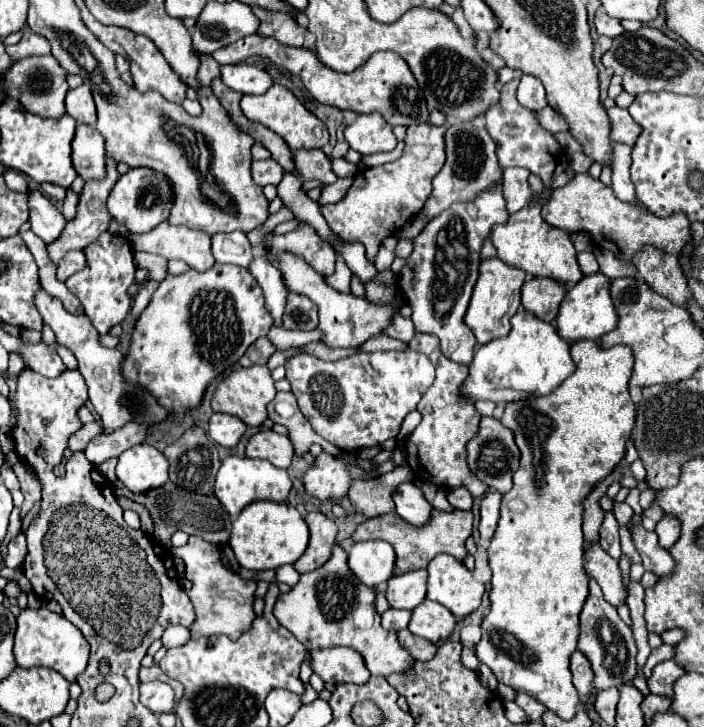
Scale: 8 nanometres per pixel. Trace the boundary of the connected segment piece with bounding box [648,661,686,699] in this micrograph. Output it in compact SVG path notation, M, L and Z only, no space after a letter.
M674 661L658 663L658 665L654 667L652 677L648 679L648 689L650 689L650 693L654 693L654 695L664 695L664 697L670 697L670 699L672 699L672 695L674 695L672 685L674 685L674 681L676 681L678 677L682 677L684 673L686 673L686 671L680 669Z

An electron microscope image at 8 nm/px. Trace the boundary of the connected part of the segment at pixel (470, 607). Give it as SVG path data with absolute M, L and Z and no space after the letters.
M440 553L428 563L428 599L448 607L458 619L480 607L484 583L474 579L474 573L452 555Z

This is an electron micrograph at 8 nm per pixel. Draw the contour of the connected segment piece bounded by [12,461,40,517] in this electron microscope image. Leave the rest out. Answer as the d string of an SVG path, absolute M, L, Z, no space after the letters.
M18 461L12 469L20 481L20 491L24 495L24 505L22 505L22 517L24 517L30 511L30 507L40 501L40 483L34 479L34 475L22 461Z

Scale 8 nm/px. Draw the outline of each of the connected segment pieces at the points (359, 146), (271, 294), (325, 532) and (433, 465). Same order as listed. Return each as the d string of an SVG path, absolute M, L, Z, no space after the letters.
M358 115L358 119L344 129L344 139L348 141L350 149L358 151L360 155L392 151L396 147L392 127L384 123L382 115Z
M256 255L256 259L250 263L248 269L264 291L266 307L268 307L270 315L274 317L274 325L282 327L282 313L284 313L288 289L284 287L280 271L276 267L272 267L262 255Z
M310 511L304 519L306 519L308 529L310 529L310 541L308 541L308 549L304 551L304 555L294 563L294 569L298 573L314 571L322 563L326 563L332 555L334 539L338 533L336 523L320 511Z
M416 333L414 339L408 343L408 347L414 351L424 351L436 365L436 383L424 393L424 397L418 403L422 421L414 429L406 445L412 471L416 473L416 477L430 481L442 489L466 487L472 493L472 497L484 495L488 487L484 487L484 483L480 483L472 475L472 471L468 471L468 465L466 465L466 443L476 435L478 423L480 423L480 413L476 411L474 403L464 395L460 395L460 387L468 377L468 367L444 357L436 335Z

